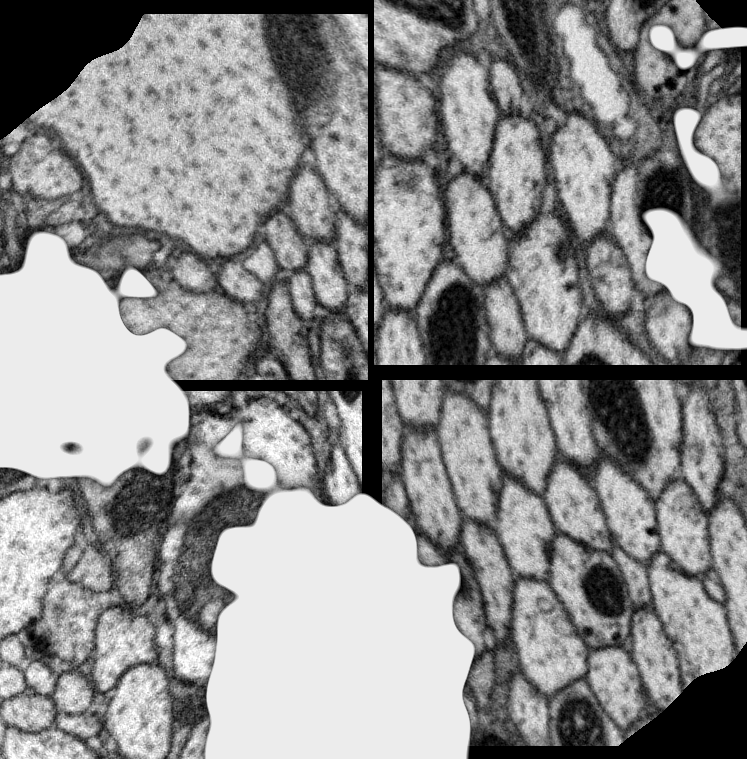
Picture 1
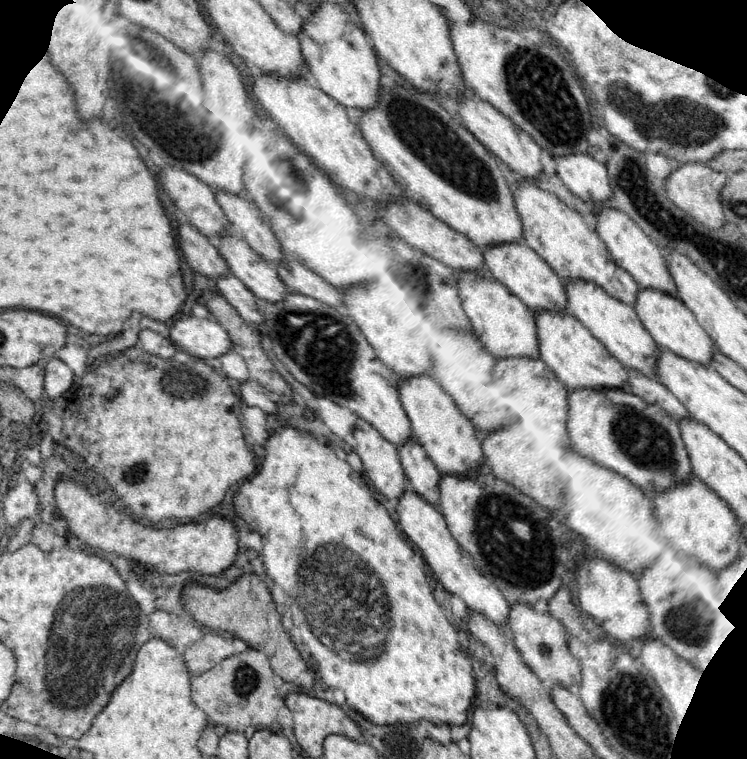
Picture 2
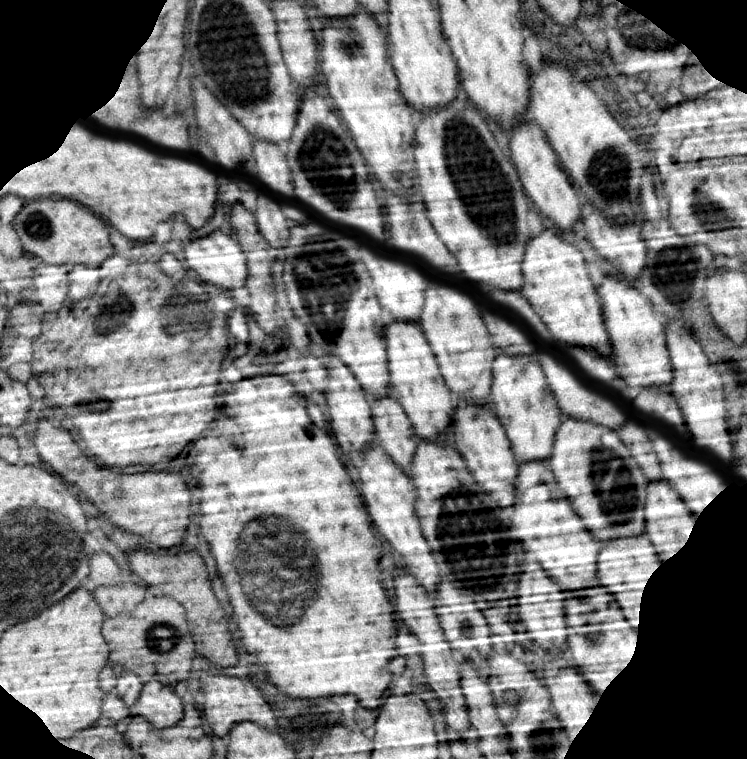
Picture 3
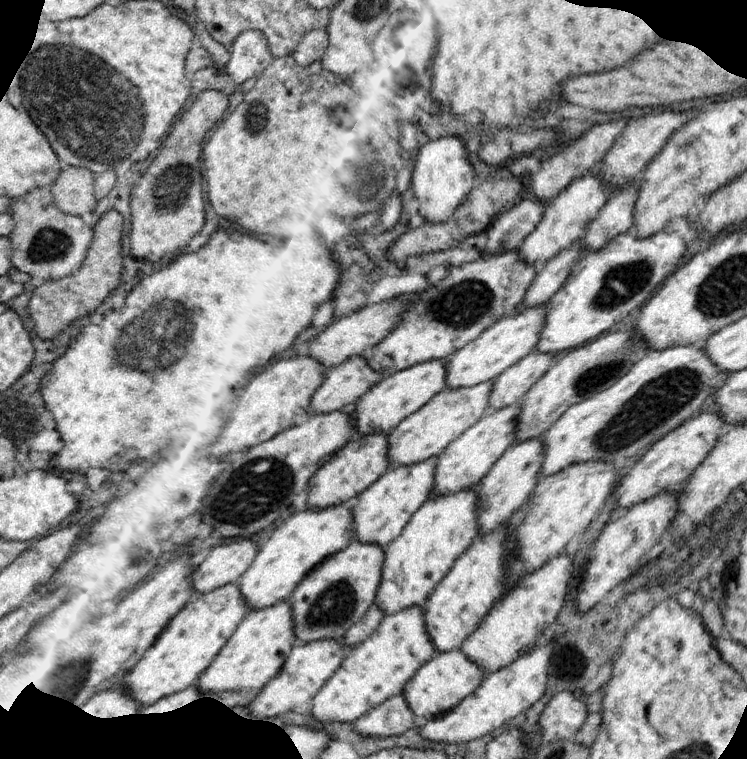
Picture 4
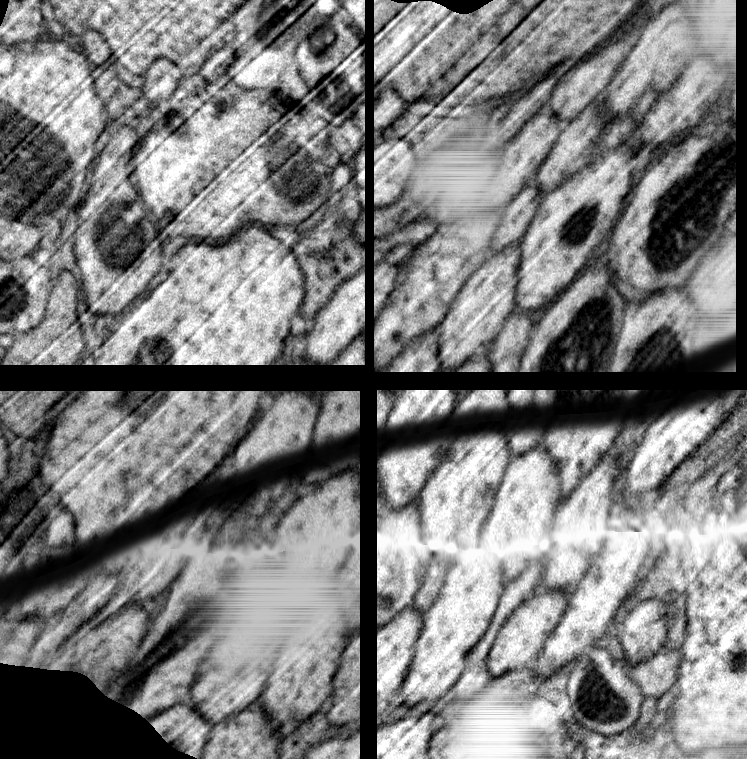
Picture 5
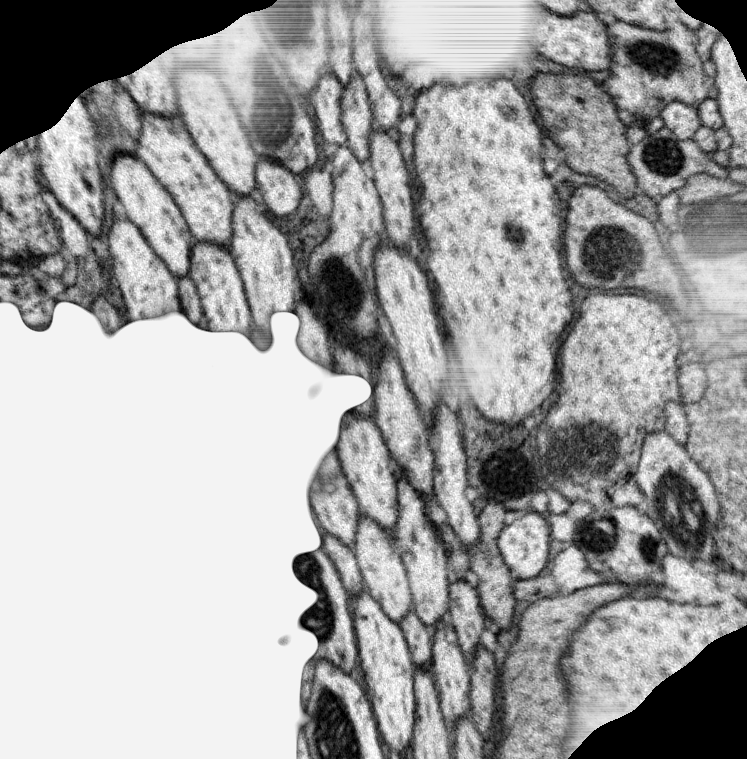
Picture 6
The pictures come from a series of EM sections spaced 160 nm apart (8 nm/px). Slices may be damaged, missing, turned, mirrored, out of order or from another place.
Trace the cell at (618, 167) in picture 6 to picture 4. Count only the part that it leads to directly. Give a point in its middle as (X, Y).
(55, 306)

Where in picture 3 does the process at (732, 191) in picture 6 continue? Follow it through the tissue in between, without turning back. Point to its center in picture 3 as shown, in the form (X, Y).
(123, 598)

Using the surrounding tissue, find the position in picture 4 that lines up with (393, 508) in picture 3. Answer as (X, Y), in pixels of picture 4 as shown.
(252, 416)

